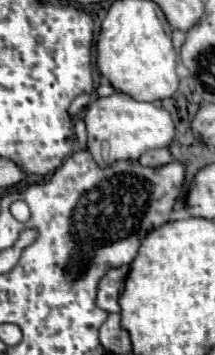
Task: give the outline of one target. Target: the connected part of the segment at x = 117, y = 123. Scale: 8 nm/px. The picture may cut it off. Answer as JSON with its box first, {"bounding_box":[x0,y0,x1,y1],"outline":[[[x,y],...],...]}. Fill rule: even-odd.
{"bounding_box":[84,92,176,168],"outline":[[[124,92],[94,100],[86,108],[84,122],[88,130],[88,150],[102,168],[116,160],[138,160],[146,150],[170,146],[176,136],[172,116],[166,108],[154,102],[138,102]]]}

